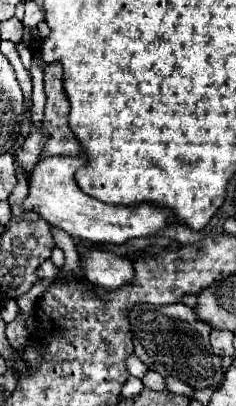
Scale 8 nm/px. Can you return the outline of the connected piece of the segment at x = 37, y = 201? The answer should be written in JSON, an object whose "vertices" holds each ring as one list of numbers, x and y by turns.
{"vertices":[[44,157,30,173,30,191,28,197,22,201,22,209,38,213,52,227,66,231,72,239,82,239,90,243,120,245,128,239,148,237,168,227,168,213,162,211,162,207,152,207,148,203,136,207,106,205,80,191,74,181,74,173,82,165,86,165,86,159,82,157]]}

